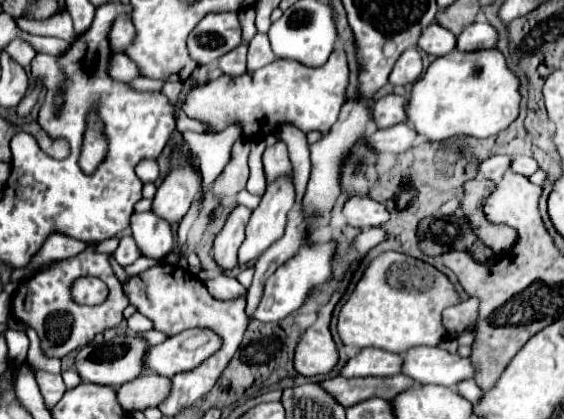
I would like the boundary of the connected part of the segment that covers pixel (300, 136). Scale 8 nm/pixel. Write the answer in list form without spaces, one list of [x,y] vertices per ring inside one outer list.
[[[294,126],[290,128],[280,128],[278,136],[286,142],[288,146],[288,154],[290,154],[290,162],[294,166],[294,190],[296,190],[296,204],[300,204],[300,200],[304,198],[304,190],[306,190],[306,182],[310,176],[310,154],[308,154],[308,142],[306,142],[306,134],[298,132]]]

